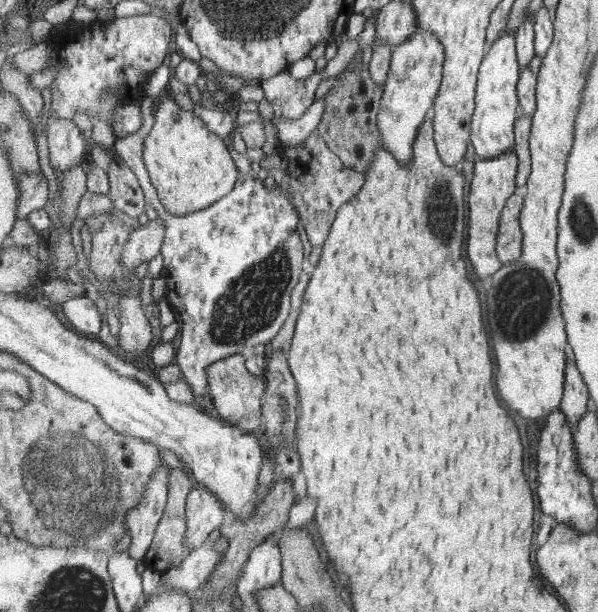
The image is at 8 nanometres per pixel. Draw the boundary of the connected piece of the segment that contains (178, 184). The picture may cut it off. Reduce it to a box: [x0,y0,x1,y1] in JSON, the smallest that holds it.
[144,96,241,217]

